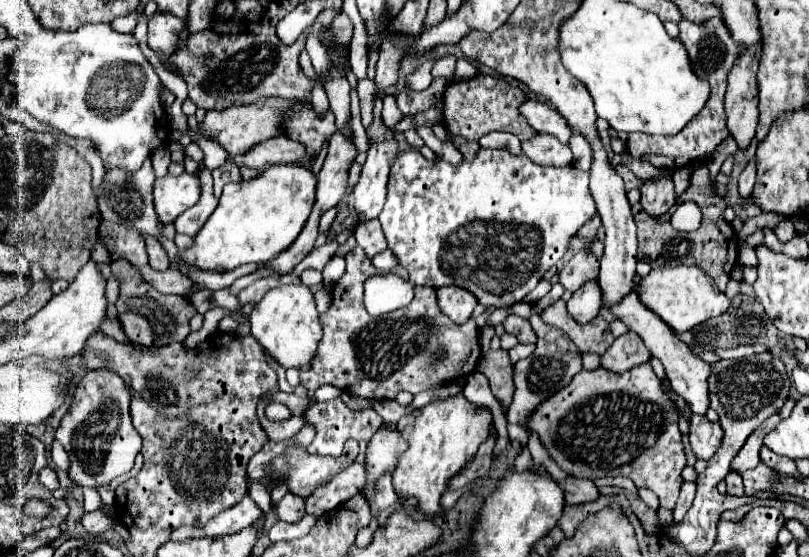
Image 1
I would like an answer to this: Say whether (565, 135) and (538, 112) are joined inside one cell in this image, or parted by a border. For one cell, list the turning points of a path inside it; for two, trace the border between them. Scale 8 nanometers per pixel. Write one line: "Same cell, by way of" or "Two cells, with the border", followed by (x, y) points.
Same cell, by way of (553, 118)

